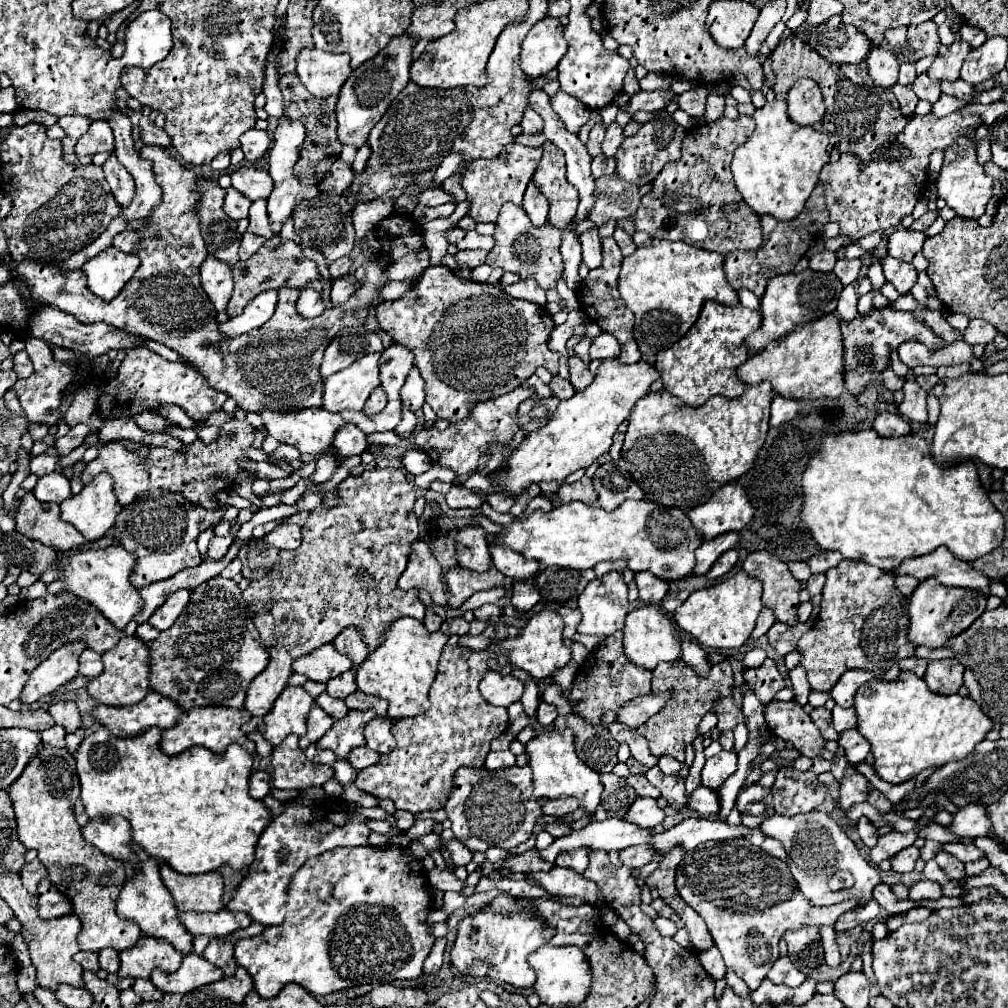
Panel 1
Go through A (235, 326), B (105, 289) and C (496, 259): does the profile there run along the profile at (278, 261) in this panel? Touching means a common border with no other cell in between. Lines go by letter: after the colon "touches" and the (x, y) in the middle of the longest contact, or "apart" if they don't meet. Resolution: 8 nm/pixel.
A: touches (252, 300)
B: apart
C: apart

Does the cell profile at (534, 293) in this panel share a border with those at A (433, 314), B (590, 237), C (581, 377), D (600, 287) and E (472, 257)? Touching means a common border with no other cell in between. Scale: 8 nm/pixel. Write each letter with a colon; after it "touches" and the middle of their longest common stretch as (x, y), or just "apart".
A: touches (519, 298)
B: apart
C: apart
D: apart
E: apart

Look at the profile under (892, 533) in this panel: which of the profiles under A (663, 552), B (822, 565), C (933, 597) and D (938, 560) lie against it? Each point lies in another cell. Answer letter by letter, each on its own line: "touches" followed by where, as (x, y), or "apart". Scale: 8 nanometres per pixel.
A: apart
B: touches (834, 550)
C: apart
D: touches (932, 552)

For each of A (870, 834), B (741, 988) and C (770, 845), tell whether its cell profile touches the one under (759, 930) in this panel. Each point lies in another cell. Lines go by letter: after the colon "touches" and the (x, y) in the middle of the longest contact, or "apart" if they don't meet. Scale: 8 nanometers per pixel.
A: apart
B: touches (740, 978)
C: touches (771, 855)

